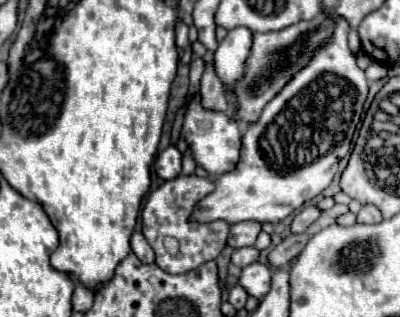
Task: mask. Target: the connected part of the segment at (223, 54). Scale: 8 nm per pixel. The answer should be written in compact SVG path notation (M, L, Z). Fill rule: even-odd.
M230 30L228 36L220 42L214 64L216 74L224 82L224 86L234 86L238 78L242 78L242 66L246 66L246 58L250 58L250 42L252 34L250 30Z

